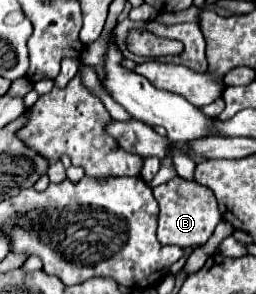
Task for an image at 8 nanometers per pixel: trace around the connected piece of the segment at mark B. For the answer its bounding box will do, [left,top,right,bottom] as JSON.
[153,177,221,247]

